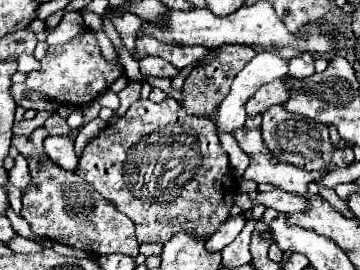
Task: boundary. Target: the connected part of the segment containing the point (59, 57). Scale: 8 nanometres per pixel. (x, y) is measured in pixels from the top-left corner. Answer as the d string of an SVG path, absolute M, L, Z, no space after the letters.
M84 29L68 43L48 47L42 59L42 69L38 73L30 73L26 79L26 85L58 103L70 103L70 105L80 107L100 97L102 91L106 91L120 75L122 75L122 65L106 61L98 47L94 31Z

